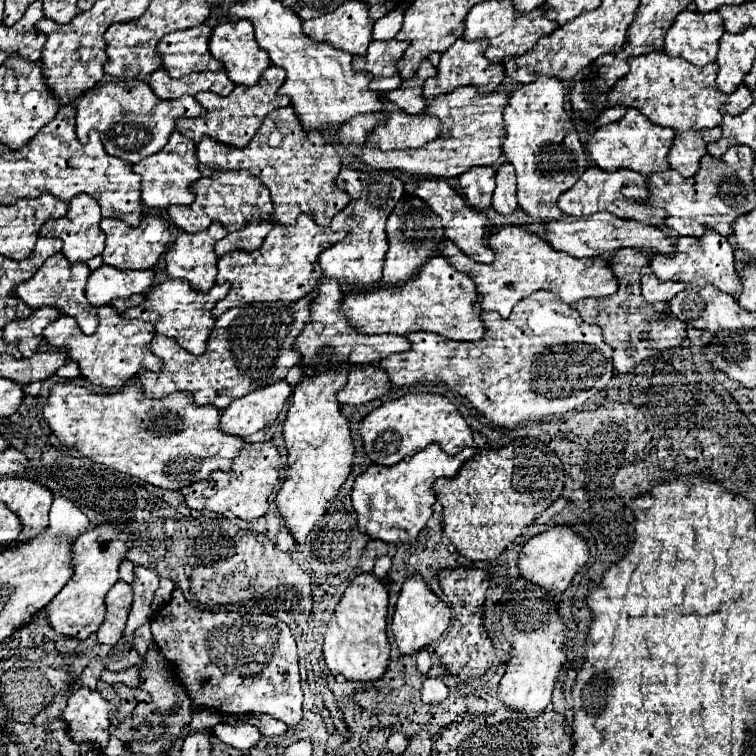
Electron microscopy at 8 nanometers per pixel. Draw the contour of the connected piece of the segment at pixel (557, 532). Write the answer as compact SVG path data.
M555 526L549 528L543 534L533 536L519 552L517 558L517 568L519 568L519 576L529 580L535 586L545 588L551 596L559 596L573 580L573 576L581 570L581 566L585 566L589 558L589 548L587 542L577 536L571 526Z

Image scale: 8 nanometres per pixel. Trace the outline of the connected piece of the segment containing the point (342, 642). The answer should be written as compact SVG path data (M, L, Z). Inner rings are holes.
M359 574L349 582L323 638L323 658L331 674L351 682L369 682L385 674L389 660L389 640L385 632L387 606L387 586L375 574Z

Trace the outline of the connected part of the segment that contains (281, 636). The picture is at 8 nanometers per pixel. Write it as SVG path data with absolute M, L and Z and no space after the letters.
M173 590L171 600L155 612L151 620L151 634L161 654L179 676L181 684L185 686L195 706L213 708L225 714L261 712L285 722L289 728L299 724L299 720L303 718L303 710L301 710L303 692L301 692L301 680L299 680L295 638L289 626L277 620L275 616L197 610L183 598L181 590Z

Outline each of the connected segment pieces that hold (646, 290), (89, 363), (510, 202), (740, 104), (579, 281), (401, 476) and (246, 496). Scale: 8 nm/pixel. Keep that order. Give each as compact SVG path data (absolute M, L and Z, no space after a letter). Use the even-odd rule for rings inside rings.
M649 268L641 272L641 288L647 302L669 302L675 294L685 290L683 282L663 282Z
M99 306L97 316L99 316L99 326L91 336L85 336L79 330L75 318L71 316L59 316L55 322L51 322L43 330L43 336L51 346L61 350L65 348L69 358L79 364L81 376L85 380L107 390L121 388L127 380L131 380L135 374L139 374L145 368L151 372L161 370L163 362L159 362L159 358L155 358L155 354L151 354L149 350L149 344L155 336L155 332L151 330L151 324L127 322L127 318L119 316L111 306Z
M509 162L501 164L497 168L497 186L495 186L495 192L493 192L493 208L499 214L511 214L517 208L515 170Z
M651 52L631 58L629 66L629 74L609 90L609 104L625 104L627 108L637 108L647 118L651 118L651 122L679 132L721 126L725 112L731 116L739 116L753 102L751 90L747 86L743 86L743 90L735 90L729 96L717 90L717 64L699 68L683 58L671 58L665 52Z
M503 226L487 236L487 246L493 250L493 264L477 264L467 258L453 242L445 240L439 244L439 254L449 260L449 264L465 272L477 286L477 302L483 310L495 310L503 318L509 316L511 308L537 290L553 292L561 302L573 304L575 300L589 296L611 296L617 290L617 280L603 258L573 258L565 252L553 250L537 234L527 232L519 226Z
M431 444L419 454L395 466L379 466L379 464L369 466L363 474L357 476L351 494L353 508L357 512L359 532L367 534L373 540L389 544L413 542L433 514L435 504L433 482L441 476L455 476L459 472L459 466L463 466L463 462L473 454L475 450L467 448L457 456L447 456L439 446Z
M271 442L245 444L233 458L229 472L215 470L211 474L215 494L209 494L209 482L195 482L189 486L189 492L185 494L185 504L193 510L211 510L217 514L231 514L241 520L257 520L259 516L265 516L269 510L269 496L279 484L279 472L281 456Z

